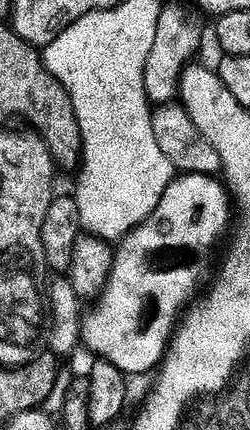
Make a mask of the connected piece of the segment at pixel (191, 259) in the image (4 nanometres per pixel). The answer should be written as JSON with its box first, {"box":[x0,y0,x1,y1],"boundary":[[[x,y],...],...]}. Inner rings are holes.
{"box":[83,175,234,378],"boundary":[[[177,175],[170,186],[166,186],[166,194],[162,194],[158,206],[145,218],[144,223],[119,241],[108,285],[95,305],[97,308],[89,316],[87,313],[83,317],[83,347],[88,347],[93,357],[118,366],[118,370],[122,370],[129,378],[144,376],[147,372],[155,373],[174,339],[186,309],[197,299],[196,291],[200,287],[203,289],[213,275],[212,255],[220,239],[229,235],[233,223],[232,212],[234,220],[234,204],[230,193],[215,175]]]}

